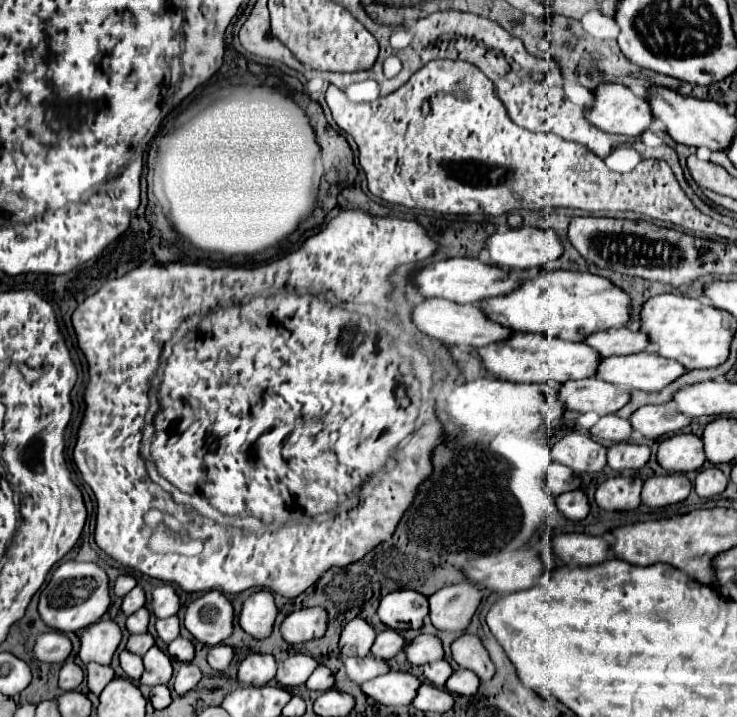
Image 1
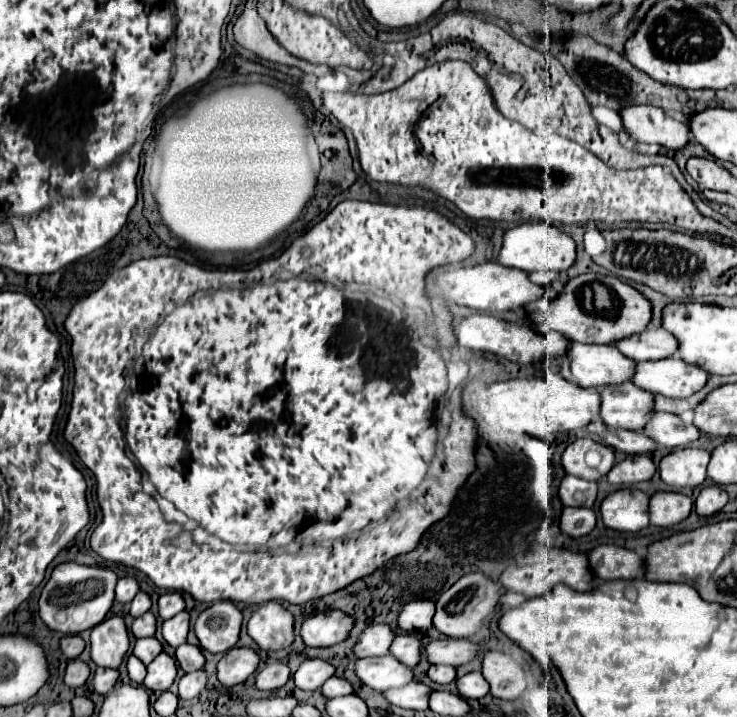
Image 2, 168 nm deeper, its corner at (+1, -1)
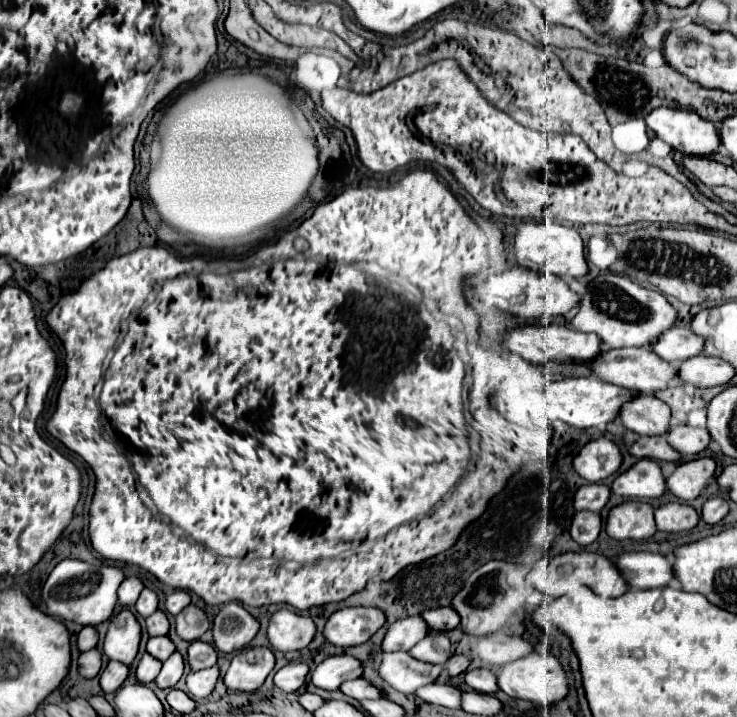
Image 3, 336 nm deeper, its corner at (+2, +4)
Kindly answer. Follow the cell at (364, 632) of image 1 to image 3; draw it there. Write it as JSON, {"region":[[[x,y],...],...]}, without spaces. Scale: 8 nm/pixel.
{"region":[[[410,616],[396,620],[394,624],[386,626],[386,634],[382,638],[380,650],[382,652],[396,652],[396,650],[410,650],[420,638],[428,634],[428,626],[424,626],[420,616]]]}

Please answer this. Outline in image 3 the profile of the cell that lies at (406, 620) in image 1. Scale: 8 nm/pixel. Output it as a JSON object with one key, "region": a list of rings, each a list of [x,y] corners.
{"region":[[[430,608],[430,610],[422,610],[420,618],[434,632],[438,632],[438,630],[452,630],[452,628],[458,626],[458,618],[456,618],[456,612],[452,608]]]}

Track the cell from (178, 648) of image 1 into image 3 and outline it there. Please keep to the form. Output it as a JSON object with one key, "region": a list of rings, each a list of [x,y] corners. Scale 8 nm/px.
{"region":[[[196,640],[188,646],[188,664],[190,664],[190,670],[210,668],[216,664],[216,650],[212,648],[212,644],[204,644]]]}

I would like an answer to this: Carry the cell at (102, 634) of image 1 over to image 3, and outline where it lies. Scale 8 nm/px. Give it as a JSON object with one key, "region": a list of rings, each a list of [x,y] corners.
{"region":[[[124,608],[122,612],[118,612],[108,620],[102,652],[110,660],[118,660],[130,666],[130,662],[136,658],[138,644],[140,644],[140,624],[136,616]]]}

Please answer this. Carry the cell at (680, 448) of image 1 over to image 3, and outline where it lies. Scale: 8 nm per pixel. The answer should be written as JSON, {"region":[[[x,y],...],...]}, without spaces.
{"region":[[[694,458],[676,466],[676,470],[666,478],[666,488],[682,502],[690,502],[702,492],[714,472],[716,462],[712,458]]]}

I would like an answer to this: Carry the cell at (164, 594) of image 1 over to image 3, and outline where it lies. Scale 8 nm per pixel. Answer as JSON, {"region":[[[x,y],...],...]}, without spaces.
{"region":[[[174,590],[172,594],[168,594],[166,596],[166,610],[170,612],[170,614],[178,614],[184,606],[188,606],[190,604],[190,596],[188,596],[188,592],[184,592],[184,590]]]}

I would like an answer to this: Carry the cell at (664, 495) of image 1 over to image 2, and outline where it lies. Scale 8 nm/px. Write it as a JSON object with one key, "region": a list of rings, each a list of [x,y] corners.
{"region":[[[655,493],[649,503],[651,525],[673,527],[689,517],[693,501],[681,493]]]}

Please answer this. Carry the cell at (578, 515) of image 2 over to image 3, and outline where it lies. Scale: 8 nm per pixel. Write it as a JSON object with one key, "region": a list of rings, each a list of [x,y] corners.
{"region":[[[576,512],[572,518],[572,526],[570,526],[570,534],[572,538],[580,544],[580,546],[588,546],[592,544],[602,528],[602,520],[596,512]]]}

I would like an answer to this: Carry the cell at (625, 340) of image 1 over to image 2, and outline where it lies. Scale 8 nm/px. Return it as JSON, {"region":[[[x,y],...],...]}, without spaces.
{"region":[[[649,327],[639,335],[621,339],[615,343],[617,349],[635,361],[657,361],[677,353],[677,339],[663,327]]]}

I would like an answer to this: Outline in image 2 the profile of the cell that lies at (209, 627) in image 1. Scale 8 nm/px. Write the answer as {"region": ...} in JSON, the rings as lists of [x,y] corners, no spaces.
{"region":[[[217,601],[199,615],[195,633],[203,649],[209,653],[225,653],[237,645],[241,623],[243,613],[231,601]]]}

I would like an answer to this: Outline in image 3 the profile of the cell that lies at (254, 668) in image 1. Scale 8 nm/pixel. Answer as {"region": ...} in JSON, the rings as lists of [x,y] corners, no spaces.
{"region":[[[290,662],[286,666],[282,666],[280,670],[276,670],[274,674],[274,686],[284,690],[284,692],[296,692],[308,676],[308,666],[302,662]]]}

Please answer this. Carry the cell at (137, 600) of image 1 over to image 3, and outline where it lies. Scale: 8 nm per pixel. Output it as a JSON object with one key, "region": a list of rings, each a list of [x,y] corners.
{"region":[[[144,588],[144,590],[140,592],[140,598],[136,600],[134,606],[136,606],[136,612],[138,612],[140,616],[148,616],[148,614],[152,614],[152,612],[158,610],[158,598],[156,598],[156,594],[154,594],[152,590]]]}

